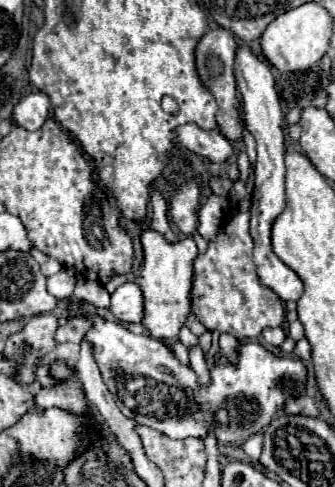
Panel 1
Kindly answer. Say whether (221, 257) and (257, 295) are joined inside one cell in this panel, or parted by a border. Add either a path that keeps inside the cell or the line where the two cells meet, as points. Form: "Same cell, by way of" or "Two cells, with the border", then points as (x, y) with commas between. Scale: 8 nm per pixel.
Same cell, by way of (233, 266)

